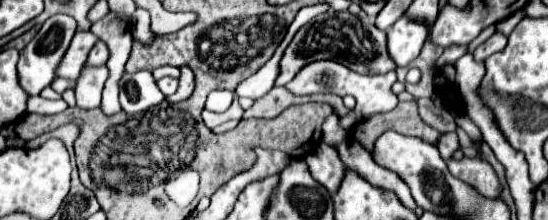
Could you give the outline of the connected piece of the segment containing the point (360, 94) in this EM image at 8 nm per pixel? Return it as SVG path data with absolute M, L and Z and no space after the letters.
M312 61L298 71L298 75L286 85L286 89L294 95L316 95L316 93L334 93L340 97L352 95L356 99L356 117L368 119L368 115L372 113L392 111L398 105L398 97L392 93L394 83L396 73L392 71L386 75L358 75L336 61Z

